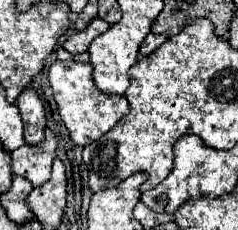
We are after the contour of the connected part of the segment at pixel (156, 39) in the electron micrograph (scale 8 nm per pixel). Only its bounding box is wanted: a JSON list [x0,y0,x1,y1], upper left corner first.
[140,34,167,56]

